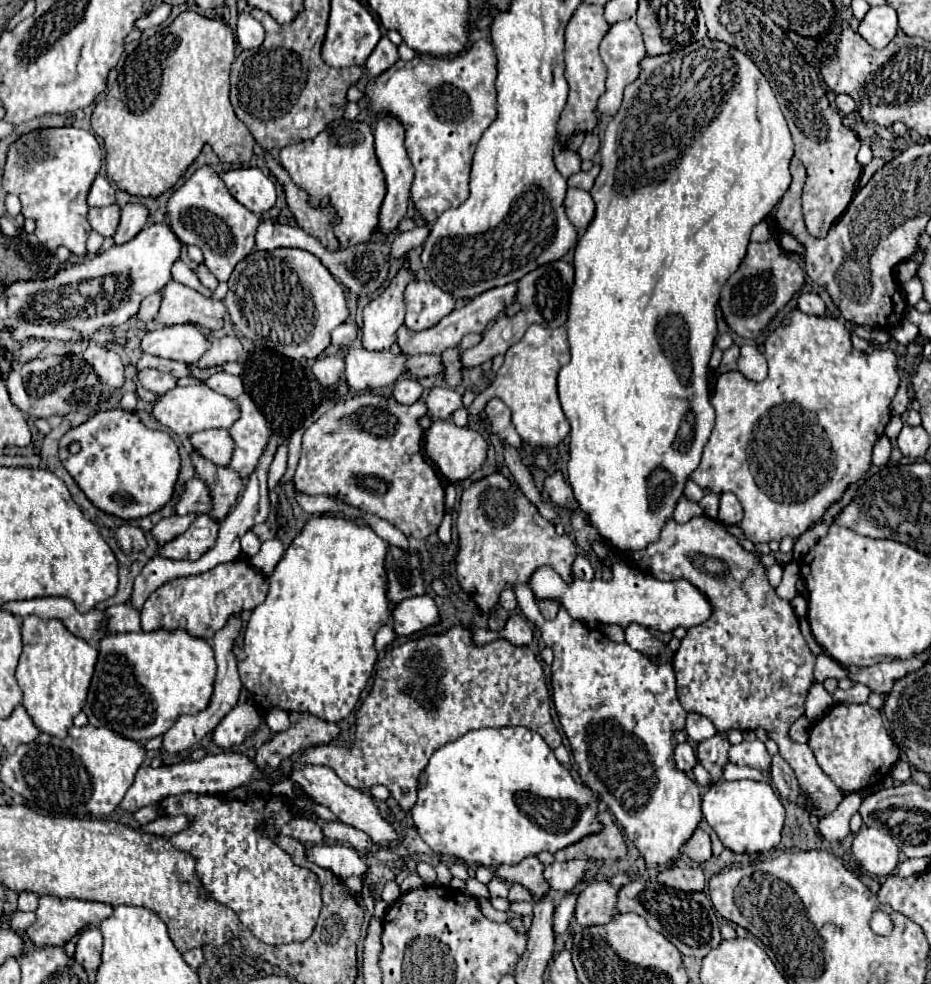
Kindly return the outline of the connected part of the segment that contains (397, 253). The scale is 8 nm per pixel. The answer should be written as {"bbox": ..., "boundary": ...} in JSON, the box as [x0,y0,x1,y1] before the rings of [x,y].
{"bbox":[389,222,431,262],"boundary":[[[423,222],[421,226],[417,226],[417,228],[411,230],[411,232],[397,234],[395,240],[393,240],[393,244],[391,244],[391,254],[389,254],[389,258],[393,258],[393,262],[395,262],[397,258],[405,256],[407,250],[411,250],[411,248],[423,244],[425,238],[429,236],[429,230],[431,230],[431,224],[429,224],[429,222]]]}

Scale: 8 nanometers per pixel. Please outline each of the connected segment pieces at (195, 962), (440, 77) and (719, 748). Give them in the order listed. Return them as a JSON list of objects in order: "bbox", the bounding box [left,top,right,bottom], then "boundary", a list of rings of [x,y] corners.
[{"bbox":[183,948,205,968],"boundary":[[[193,948],[193,950],[185,952],[185,954],[183,954],[183,958],[185,958],[185,962],[187,962],[191,968],[199,968],[199,966],[205,962],[201,948]]]},{"bbox":[365,40,497,222],"boundary":[[[477,40],[471,48],[457,56],[435,58],[429,54],[415,54],[411,60],[397,60],[389,70],[373,78],[365,88],[365,98],[369,102],[369,112],[373,118],[393,116],[405,128],[405,148],[407,156],[415,168],[415,178],[411,184],[411,198],[423,220],[435,222],[439,214],[449,208],[457,208],[469,198],[469,172],[475,146],[481,134],[497,118],[495,108],[495,50],[487,40]]]},{"bbox":[697,736,729,782],"boundary":[[[713,736],[707,738],[703,742],[699,742],[697,746],[697,758],[699,762],[709,770],[713,782],[717,782],[721,778],[721,768],[727,764],[727,752],[729,752],[729,740],[721,738],[721,736]]]}]

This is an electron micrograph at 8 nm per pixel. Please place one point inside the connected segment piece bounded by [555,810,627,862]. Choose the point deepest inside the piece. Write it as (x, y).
(609, 845)

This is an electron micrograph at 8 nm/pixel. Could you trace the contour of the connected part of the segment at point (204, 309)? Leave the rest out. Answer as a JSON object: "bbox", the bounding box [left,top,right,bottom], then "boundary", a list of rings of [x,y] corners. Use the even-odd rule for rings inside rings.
{"bbox":[157,280,227,330],"boundary":[[[169,280],[161,290],[161,310],[157,322],[165,326],[175,326],[183,322],[197,322],[209,330],[223,326],[227,314],[221,300],[211,300],[201,296],[197,290]]]}

